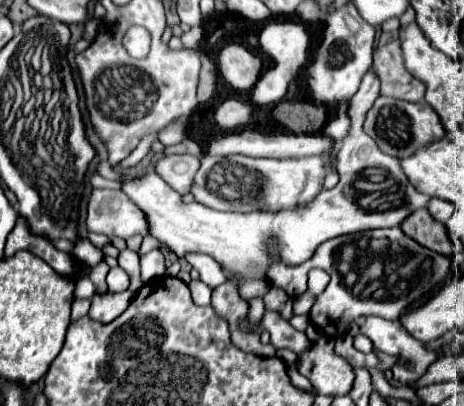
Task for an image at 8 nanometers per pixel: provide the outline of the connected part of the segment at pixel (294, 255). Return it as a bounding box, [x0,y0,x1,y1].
[122,72,428,286]

